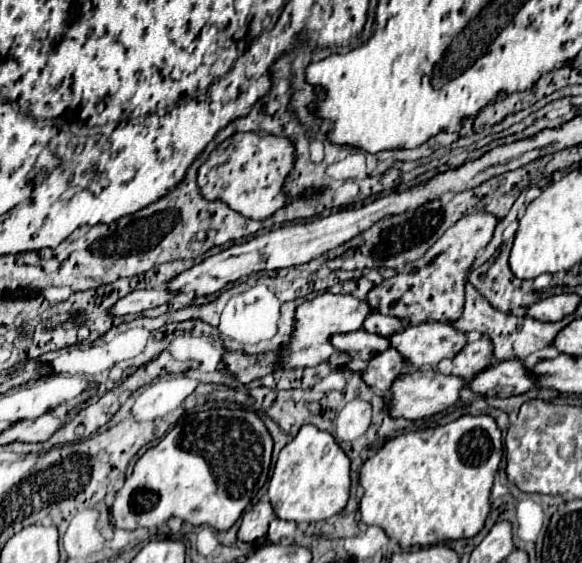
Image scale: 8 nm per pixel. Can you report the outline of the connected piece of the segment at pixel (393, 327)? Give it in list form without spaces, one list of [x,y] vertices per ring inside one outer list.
[[[371,313],[365,321],[365,331],[369,333],[381,333],[385,337],[393,335],[393,333],[399,333],[407,327],[407,323],[399,317],[387,317],[387,315],[381,315],[381,313]]]

